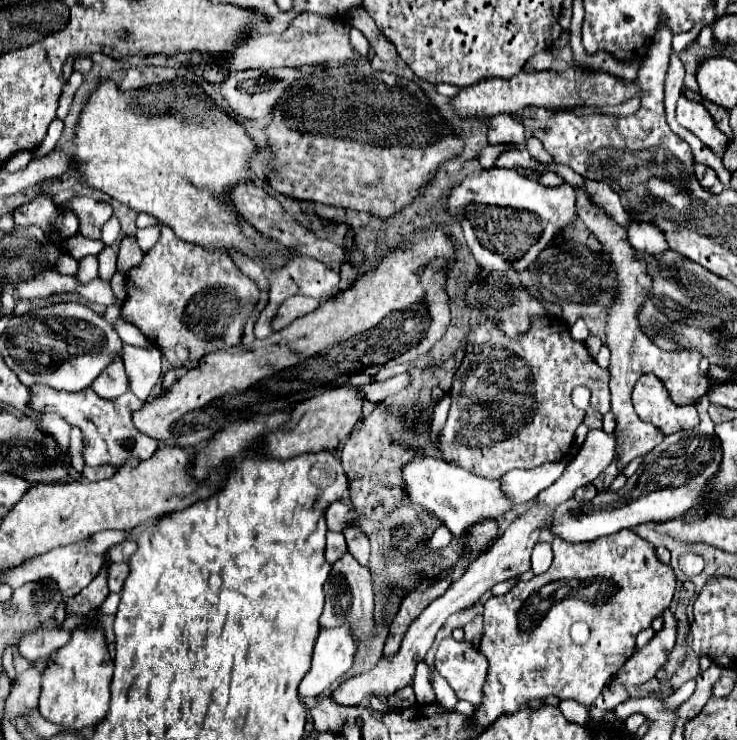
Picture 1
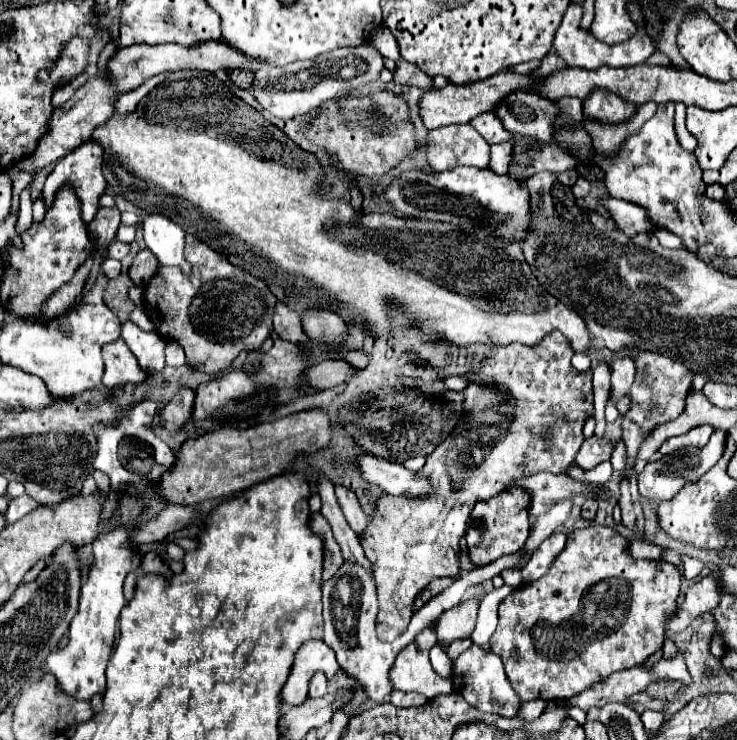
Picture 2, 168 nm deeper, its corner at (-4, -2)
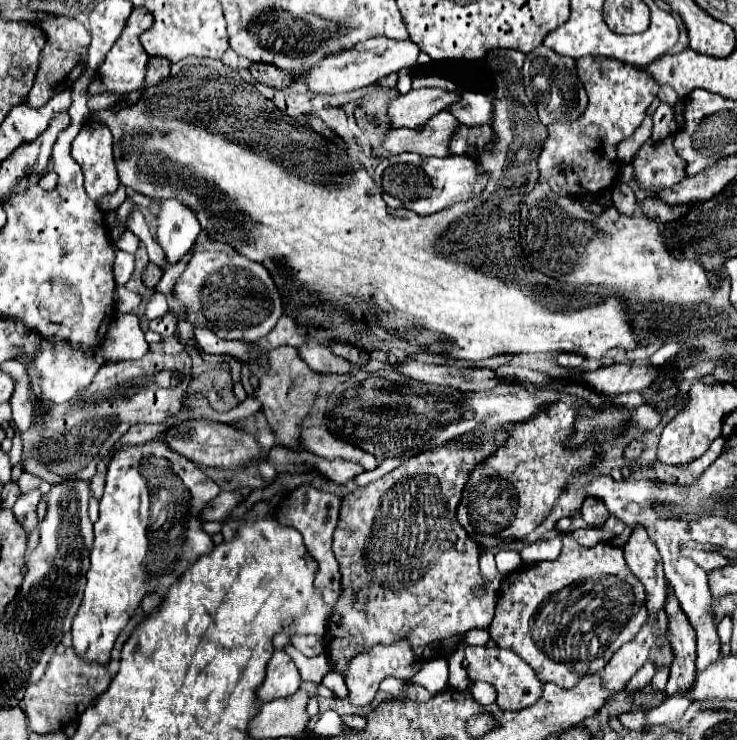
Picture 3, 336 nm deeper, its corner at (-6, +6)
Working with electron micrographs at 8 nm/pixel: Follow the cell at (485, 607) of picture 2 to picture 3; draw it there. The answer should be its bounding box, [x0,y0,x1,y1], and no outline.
[466,630,490,645]

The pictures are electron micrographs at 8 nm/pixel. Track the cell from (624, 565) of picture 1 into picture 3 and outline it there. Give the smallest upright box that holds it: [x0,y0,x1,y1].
[488,538,646,688]

